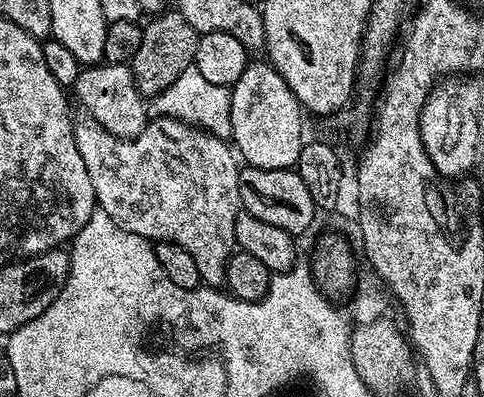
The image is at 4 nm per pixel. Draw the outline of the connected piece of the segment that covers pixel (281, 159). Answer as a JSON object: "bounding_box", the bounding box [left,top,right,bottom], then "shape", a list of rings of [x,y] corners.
{"bounding_box":[231,61,304,170],"shape":[[[268,61],[249,62],[244,73],[231,86],[231,140],[249,166],[286,170],[297,166],[304,144],[302,115],[304,111],[298,98]]]}

